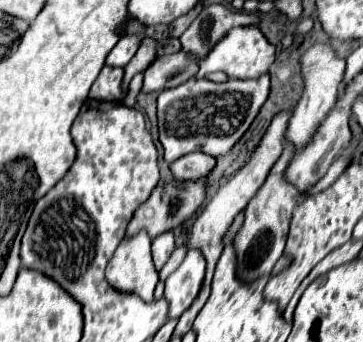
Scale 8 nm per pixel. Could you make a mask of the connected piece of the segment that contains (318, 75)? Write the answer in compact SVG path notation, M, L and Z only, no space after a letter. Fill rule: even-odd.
M312 45L304 55L302 55L302 75L304 75L304 81L306 81L306 87L304 87L304 93L300 97L300 101L296 103L294 107L294 113L290 117L290 123L288 123L288 131L286 131L286 143L290 143L296 151L304 149L304 143L308 143L316 129L320 127L320 123L324 121L324 117L330 113L332 105L336 103L336 97L338 97L338 85L342 81L342 75L344 75L344 67L346 67L346 61L344 59L338 59L332 51L330 45Z

